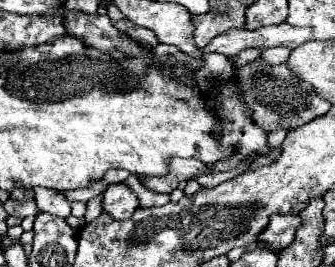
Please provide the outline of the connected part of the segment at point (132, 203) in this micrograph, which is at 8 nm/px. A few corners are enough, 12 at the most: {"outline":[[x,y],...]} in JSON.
{"outline":[[127,185],[103,191],[103,211],[127,219],[139,207]]}

